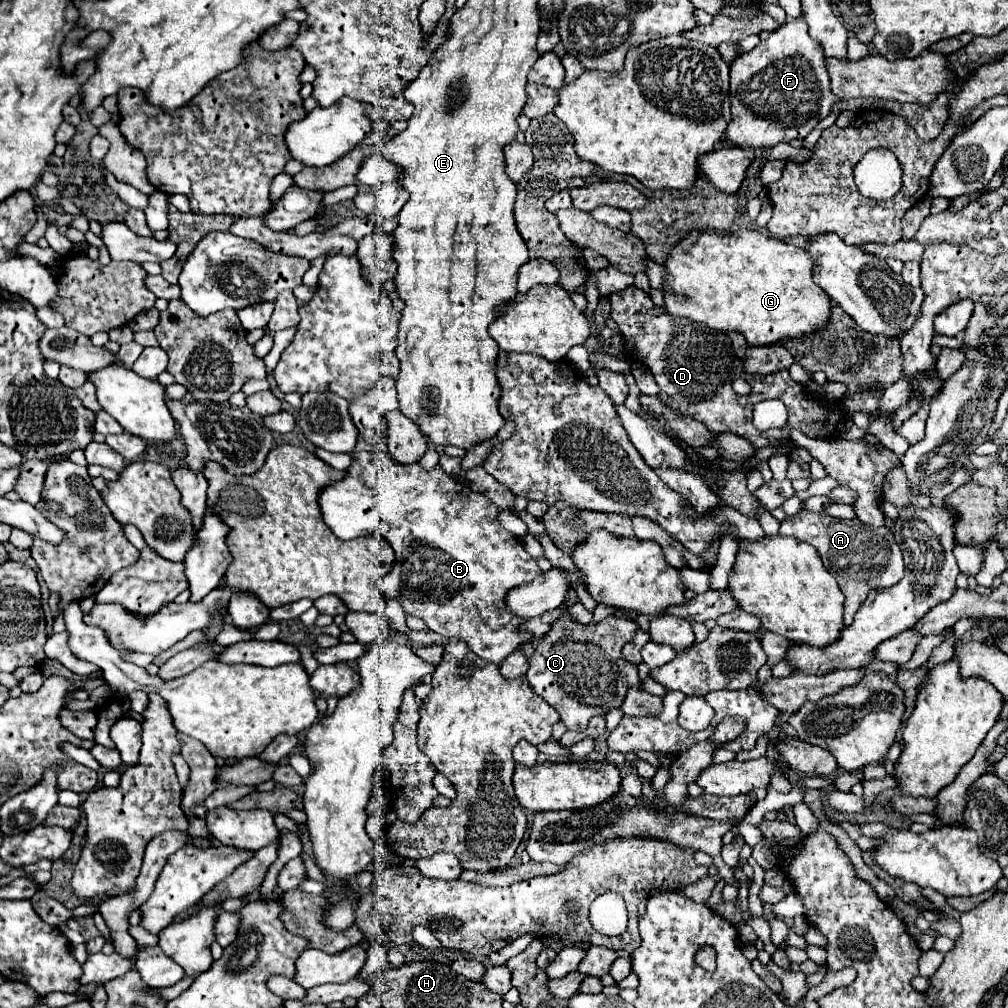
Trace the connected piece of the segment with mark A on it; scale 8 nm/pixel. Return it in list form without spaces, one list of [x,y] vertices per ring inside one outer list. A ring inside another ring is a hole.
[[[800,510],[794,516],[786,516],[786,520],[780,526],[780,534],[792,536],[796,540],[804,540],[818,550],[826,570],[836,578],[840,590],[846,596],[846,602],[844,602],[844,624],[846,626],[852,624],[852,616],[856,614],[860,604],[868,598],[870,590],[892,586],[904,574],[902,550],[892,530],[888,530],[886,526],[878,526],[878,528],[864,526],[858,518],[838,520],[838,518],[826,516],[824,512]],[[860,564],[886,564],[886,566],[882,566],[880,570],[864,570],[860,568]]]

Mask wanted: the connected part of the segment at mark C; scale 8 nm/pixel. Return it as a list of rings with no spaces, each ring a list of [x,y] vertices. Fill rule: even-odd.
[[[568,604],[560,612],[562,616],[548,634],[518,648],[530,662],[526,680],[532,690],[560,714],[568,730],[584,730],[590,718],[606,716],[612,708],[620,708],[628,688],[642,688],[638,666],[622,656],[622,646],[634,638],[638,626],[634,620],[616,616],[608,616],[598,624],[580,624],[572,620]]]

